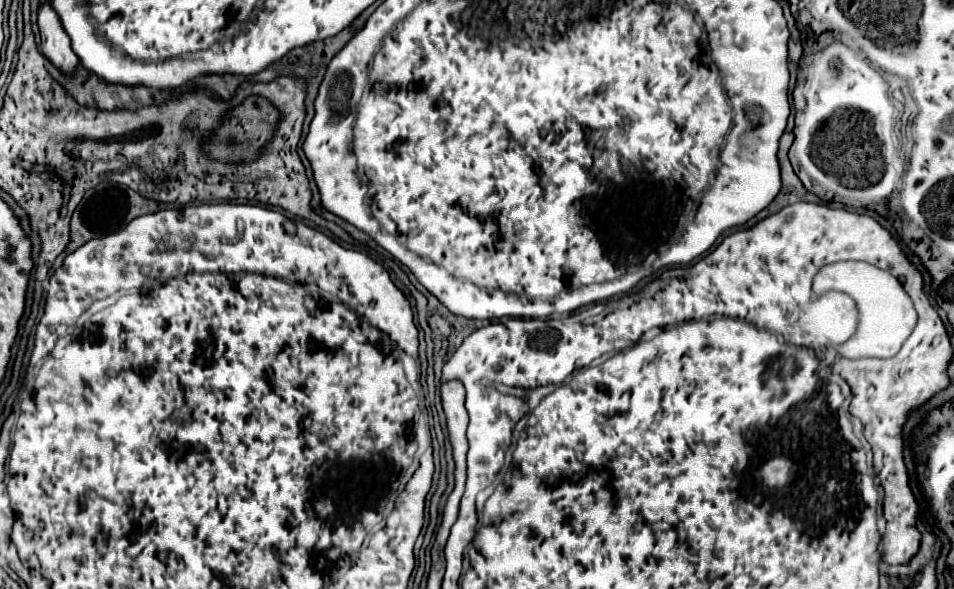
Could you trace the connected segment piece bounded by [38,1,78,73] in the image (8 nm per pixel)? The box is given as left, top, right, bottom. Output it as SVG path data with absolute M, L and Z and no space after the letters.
M44 1L40 7L42 7L38 13L38 27L42 35L40 51L56 67L70 73L78 63L78 57L70 47L70 37L66 37L66 31L62 29L62 21L54 11L54 7L50 5L50 1Z

